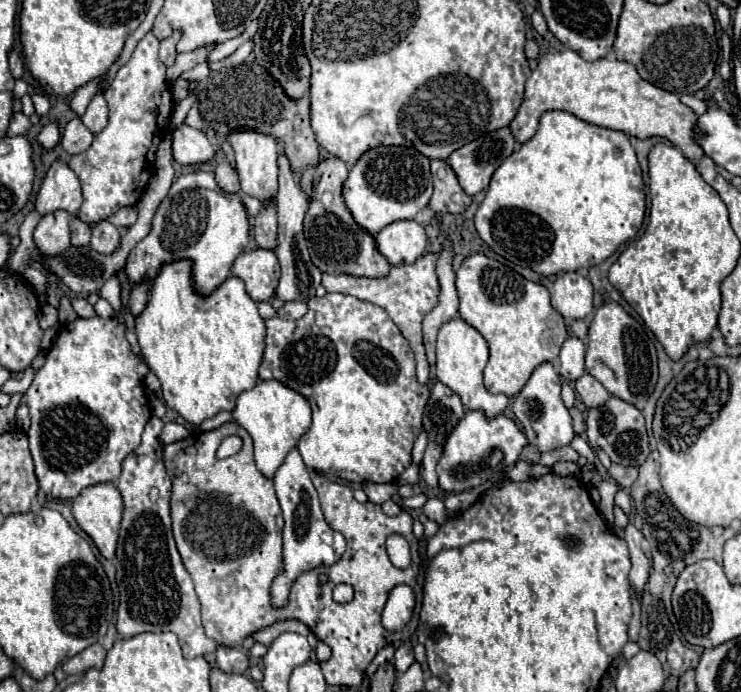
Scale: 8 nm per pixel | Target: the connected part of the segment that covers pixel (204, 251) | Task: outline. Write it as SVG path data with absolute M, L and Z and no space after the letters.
M196 171L180 175L158 207L152 221L152 231L128 255L125 271L130 281L142 283L136 285L130 293L128 305L132 315L138 315L144 309L148 301L148 281L154 279L166 261L176 261L182 257L192 259L196 291L202 295L212 293L212 289L216 289L230 275L234 259L248 245L248 231L250 223L242 199L238 193L224 193L216 183L214 173Z

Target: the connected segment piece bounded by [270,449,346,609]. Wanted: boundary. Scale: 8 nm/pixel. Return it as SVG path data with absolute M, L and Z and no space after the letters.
M298 449L290 451L286 461L276 471L274 489L276 489L276 495L278 495L278 501L282 507L282 515L284 515L284 531L282 531L284 549L282 549L282 573L278 573L270 585L270 601L272 601L272 607L282 609L288 603L292 583L302 573L312 571L320 565L334 565L346 549L346 539L342 533L334 531L326 523L320 501L318 501L318 493L312 485L310 473L308 473Z

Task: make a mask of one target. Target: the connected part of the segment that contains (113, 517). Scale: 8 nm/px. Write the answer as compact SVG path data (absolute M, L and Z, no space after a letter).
M114 481L90 485L72 499L74 519L94 539L106 559L114 559L122 509L122 497Z

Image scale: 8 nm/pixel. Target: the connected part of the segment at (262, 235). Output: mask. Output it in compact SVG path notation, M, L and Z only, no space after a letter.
M274 201L262 203L260 213L256 215L254 223L254 233L256 233L256 243L258 247L264 249L274 249L276 247L276 207Z

